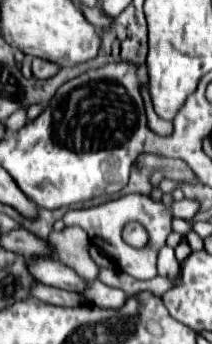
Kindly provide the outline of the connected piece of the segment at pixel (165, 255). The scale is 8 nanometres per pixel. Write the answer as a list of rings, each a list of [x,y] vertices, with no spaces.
[[[163,245],[157,253],[157,269],[159,269],[159,275],[165,275],[165,277],[171,277],[179,271],[179,263],[175,259],[175,251],[169,247],[169,245]]]

